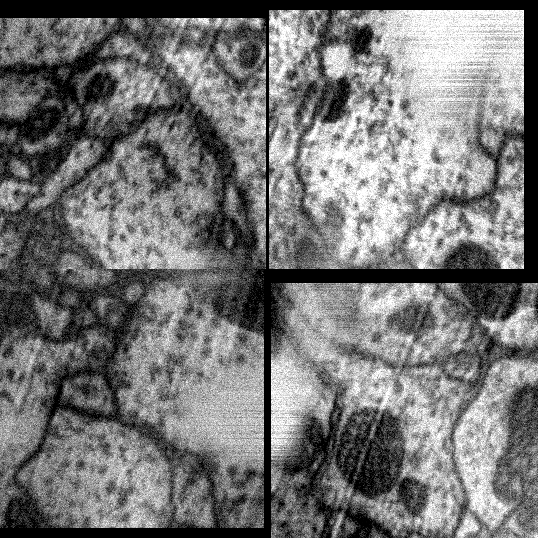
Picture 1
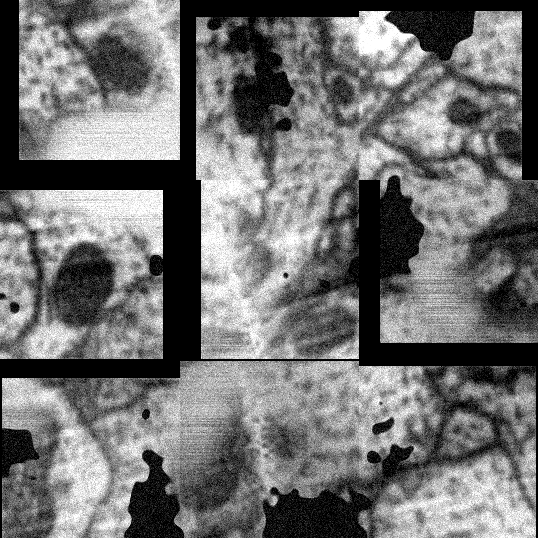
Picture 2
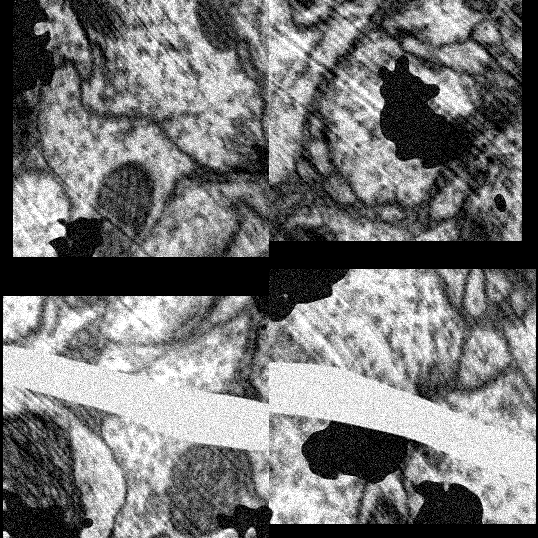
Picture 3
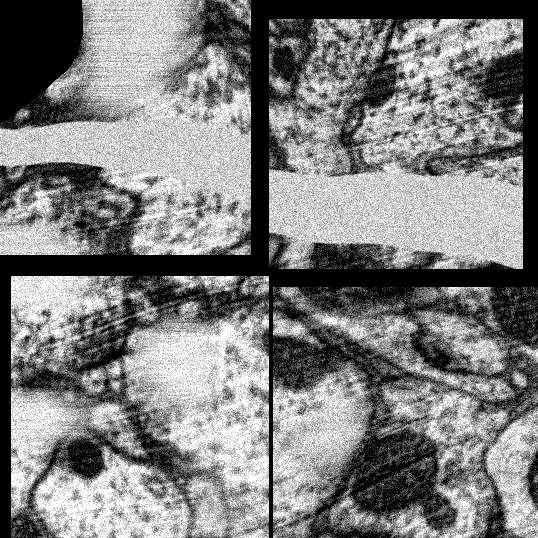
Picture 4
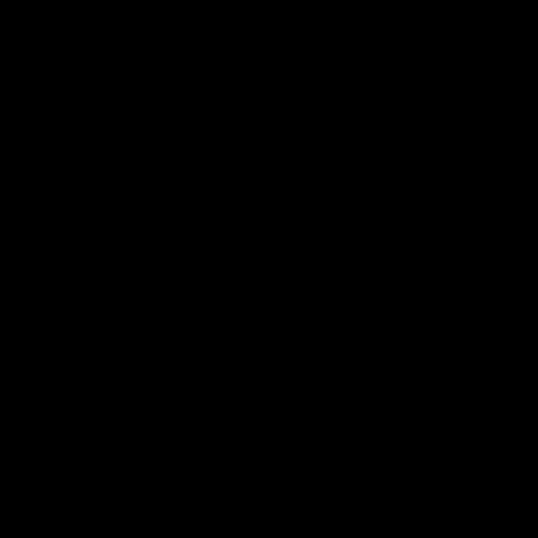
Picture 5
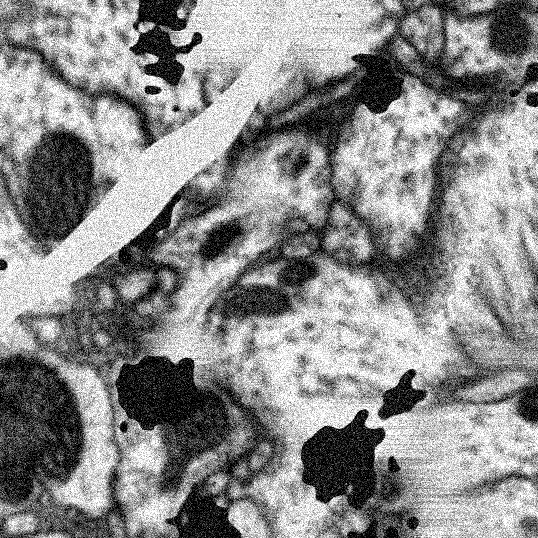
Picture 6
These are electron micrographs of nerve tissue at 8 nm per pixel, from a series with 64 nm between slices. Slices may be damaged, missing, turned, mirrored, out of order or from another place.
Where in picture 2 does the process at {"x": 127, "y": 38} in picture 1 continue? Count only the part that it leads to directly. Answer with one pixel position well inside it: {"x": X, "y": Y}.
{"x": 419, "y": 84}

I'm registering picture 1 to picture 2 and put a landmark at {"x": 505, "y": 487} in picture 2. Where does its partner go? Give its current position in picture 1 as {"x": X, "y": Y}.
{"x": 57, "y": 439}

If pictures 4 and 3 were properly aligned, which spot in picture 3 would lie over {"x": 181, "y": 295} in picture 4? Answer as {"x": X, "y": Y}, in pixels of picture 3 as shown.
{"x": 407, "y": 201}

